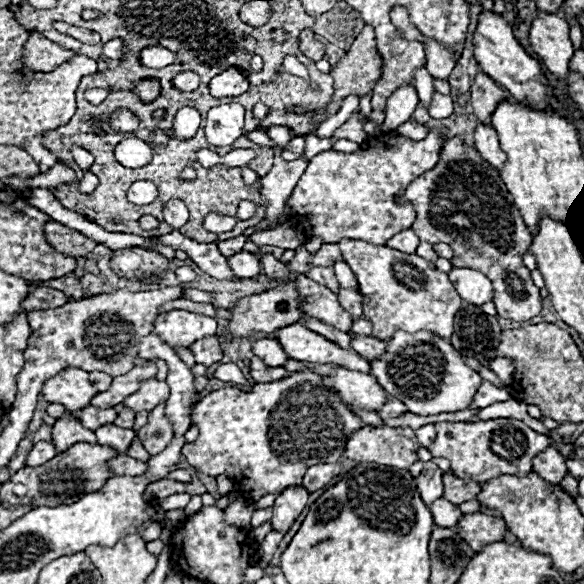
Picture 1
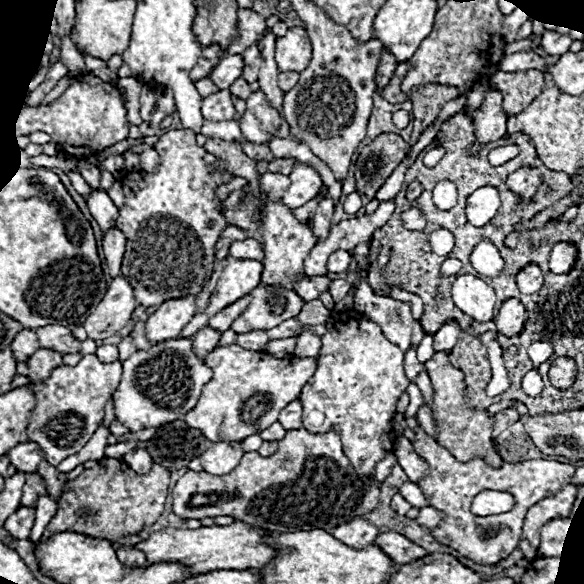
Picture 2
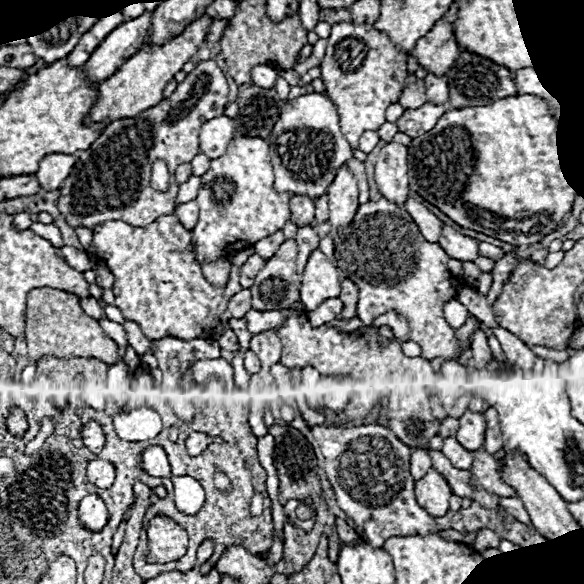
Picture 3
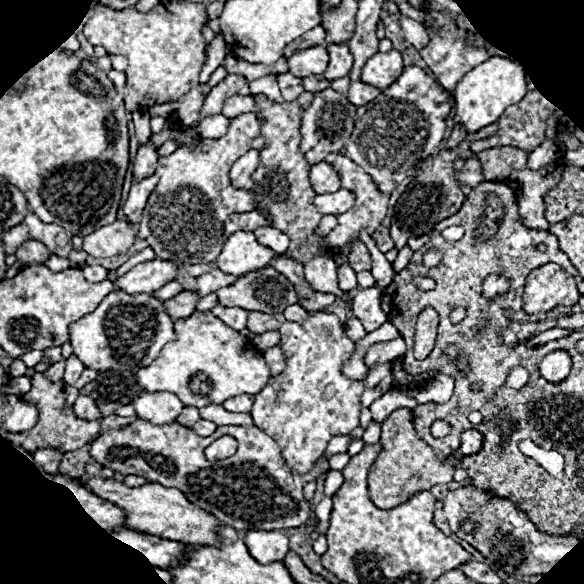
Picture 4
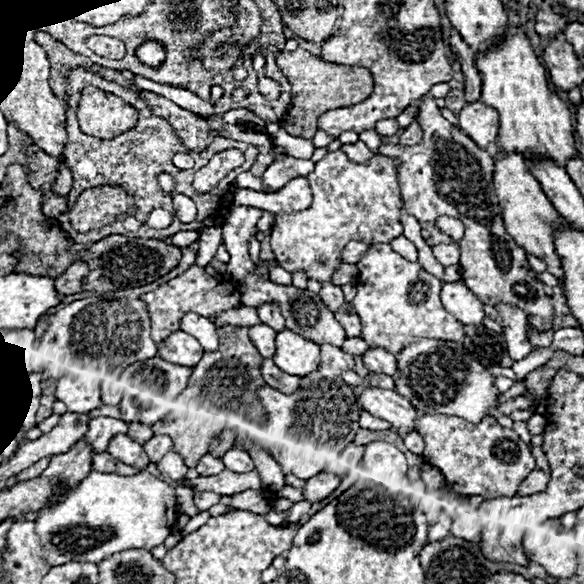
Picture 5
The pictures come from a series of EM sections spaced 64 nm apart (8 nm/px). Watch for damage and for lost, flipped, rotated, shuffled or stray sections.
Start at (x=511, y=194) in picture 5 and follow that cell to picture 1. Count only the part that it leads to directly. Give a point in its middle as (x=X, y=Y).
(x=578, y=299)

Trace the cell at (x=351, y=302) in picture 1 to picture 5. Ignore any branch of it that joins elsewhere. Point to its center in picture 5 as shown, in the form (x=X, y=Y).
(x=346, y=315)

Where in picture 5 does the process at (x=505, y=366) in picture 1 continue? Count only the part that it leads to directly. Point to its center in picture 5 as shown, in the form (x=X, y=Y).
(x=516, y=320)

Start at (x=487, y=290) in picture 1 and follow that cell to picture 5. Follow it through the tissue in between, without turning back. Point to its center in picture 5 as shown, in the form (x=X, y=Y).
(x=457, y=298)

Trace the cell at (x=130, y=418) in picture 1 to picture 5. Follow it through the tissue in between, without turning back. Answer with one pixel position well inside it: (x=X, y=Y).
(x=139, y=432)

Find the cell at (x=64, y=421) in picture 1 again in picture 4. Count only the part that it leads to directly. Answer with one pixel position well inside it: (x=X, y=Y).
(x=339, y=26)

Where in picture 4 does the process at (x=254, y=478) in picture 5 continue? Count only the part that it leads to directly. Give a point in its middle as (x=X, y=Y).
(x=231, y=83)

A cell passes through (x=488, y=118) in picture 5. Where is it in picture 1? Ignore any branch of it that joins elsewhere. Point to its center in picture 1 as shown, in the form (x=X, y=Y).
(x=487, y=139)

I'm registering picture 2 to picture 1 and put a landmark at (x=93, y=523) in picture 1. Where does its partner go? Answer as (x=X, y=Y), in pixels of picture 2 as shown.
(x=161, y=17)

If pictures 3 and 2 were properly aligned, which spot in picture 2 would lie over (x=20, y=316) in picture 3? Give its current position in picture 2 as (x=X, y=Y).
(x=483, y=447)

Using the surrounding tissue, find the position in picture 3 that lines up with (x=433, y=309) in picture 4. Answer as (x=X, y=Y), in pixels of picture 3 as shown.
(x=196, y=427)

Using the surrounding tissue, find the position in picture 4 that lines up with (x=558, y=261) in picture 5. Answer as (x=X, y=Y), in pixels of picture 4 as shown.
(x=117, y=501)

